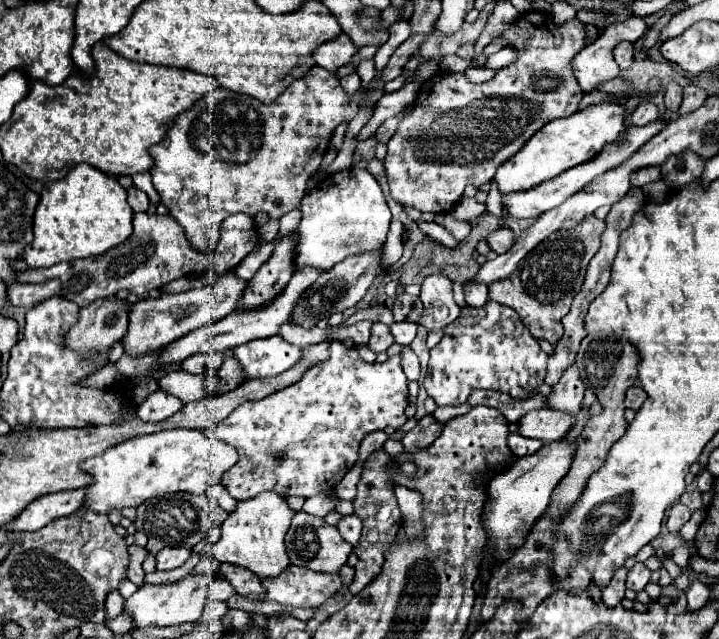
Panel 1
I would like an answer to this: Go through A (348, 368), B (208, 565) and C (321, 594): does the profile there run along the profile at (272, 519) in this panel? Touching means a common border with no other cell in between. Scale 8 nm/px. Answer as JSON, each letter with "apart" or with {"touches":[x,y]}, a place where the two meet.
{"A":{"touches":[262,492]},"B":{"touches":[215,558]},"C":{"touches":[276,574]}}

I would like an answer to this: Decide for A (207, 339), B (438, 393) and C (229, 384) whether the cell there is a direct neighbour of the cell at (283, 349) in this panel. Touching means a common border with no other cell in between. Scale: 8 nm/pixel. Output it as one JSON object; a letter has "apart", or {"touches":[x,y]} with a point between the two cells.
{"A":{"touches":[256,340]},"B":"apart","C":{"touches":[240,365]}}

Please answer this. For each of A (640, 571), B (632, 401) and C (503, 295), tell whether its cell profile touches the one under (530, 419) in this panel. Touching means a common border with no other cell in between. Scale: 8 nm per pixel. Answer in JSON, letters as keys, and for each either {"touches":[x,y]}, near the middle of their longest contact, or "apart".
{"A":"apart","B":"apart","C":"apart"}

